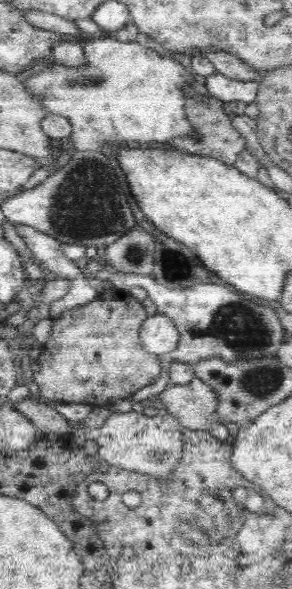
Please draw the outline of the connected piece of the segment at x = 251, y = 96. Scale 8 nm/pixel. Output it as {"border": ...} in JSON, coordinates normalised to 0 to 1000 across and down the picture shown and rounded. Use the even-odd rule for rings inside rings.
{"border":[[[736,124],[705,132],[702,151],[712,158],[781,177],[788,171],[839,171],[856,177],[884,166],[887,141],[873,138],[818,138]]]}

